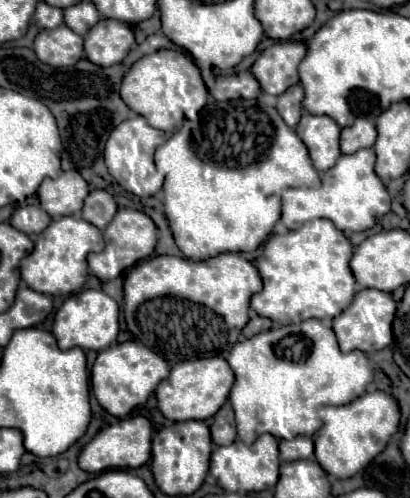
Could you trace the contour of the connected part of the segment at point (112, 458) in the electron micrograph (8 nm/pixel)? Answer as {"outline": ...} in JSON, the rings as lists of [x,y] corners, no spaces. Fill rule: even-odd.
{"outline":[[[126,417],[114,425],[102,427],[96,437],[82,449],[78,457],[80,469],[88,473],[100,473],[106,469],[136,469],[142,467],[150,459],[150,439],[152,439],[152,425],[146,417]]]}

